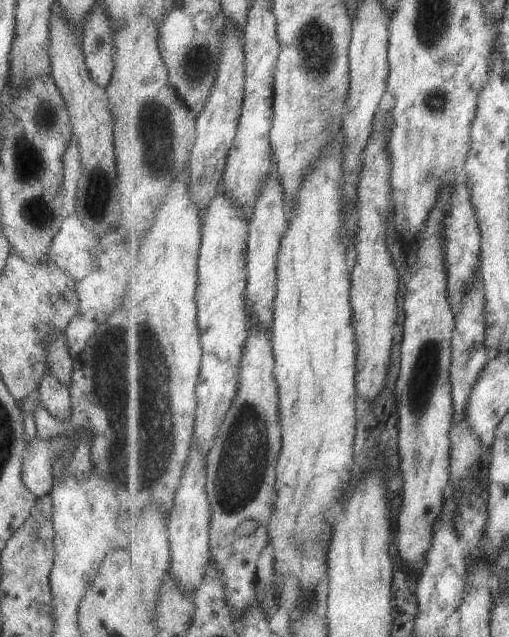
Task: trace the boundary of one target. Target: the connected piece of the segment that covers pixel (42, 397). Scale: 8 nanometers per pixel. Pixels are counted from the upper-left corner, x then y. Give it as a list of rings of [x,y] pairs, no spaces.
[[[45,372],[37,390],[38,400],[46,407],[51,420],[66,420],[70,416],[69,389]]]

